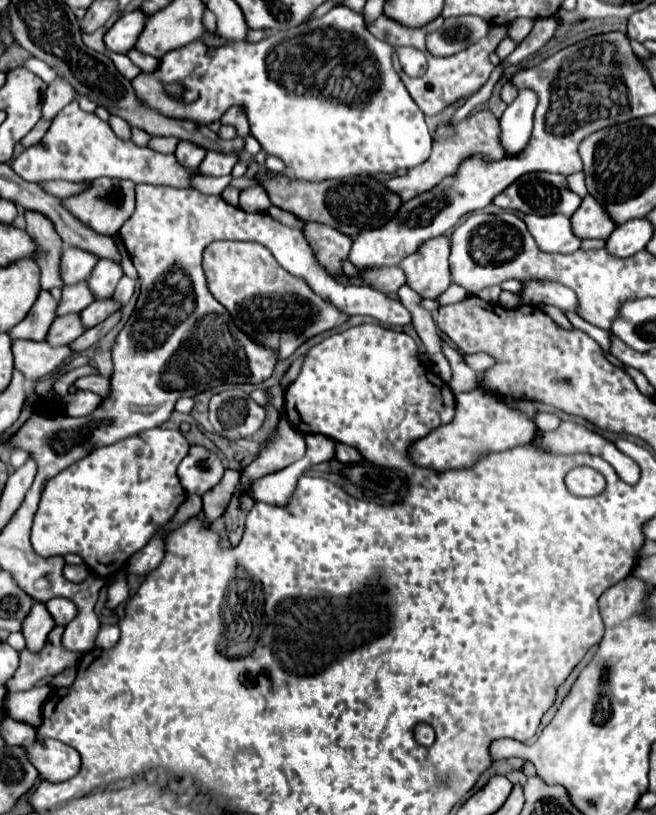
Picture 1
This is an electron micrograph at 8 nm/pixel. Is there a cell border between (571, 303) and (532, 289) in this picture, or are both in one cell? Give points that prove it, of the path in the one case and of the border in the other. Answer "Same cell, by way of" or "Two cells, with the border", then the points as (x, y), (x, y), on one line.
Same cell, by way of (552, 293)

